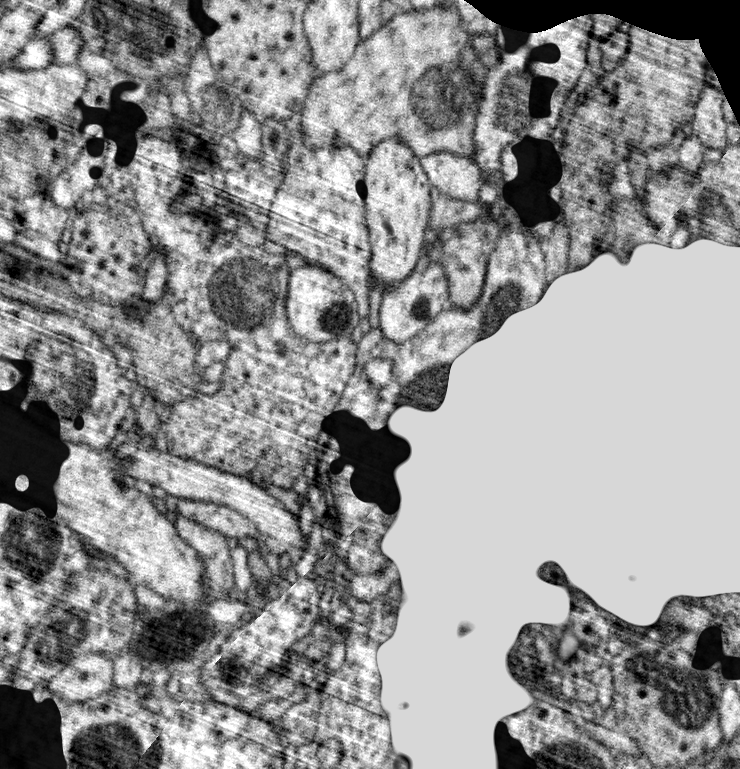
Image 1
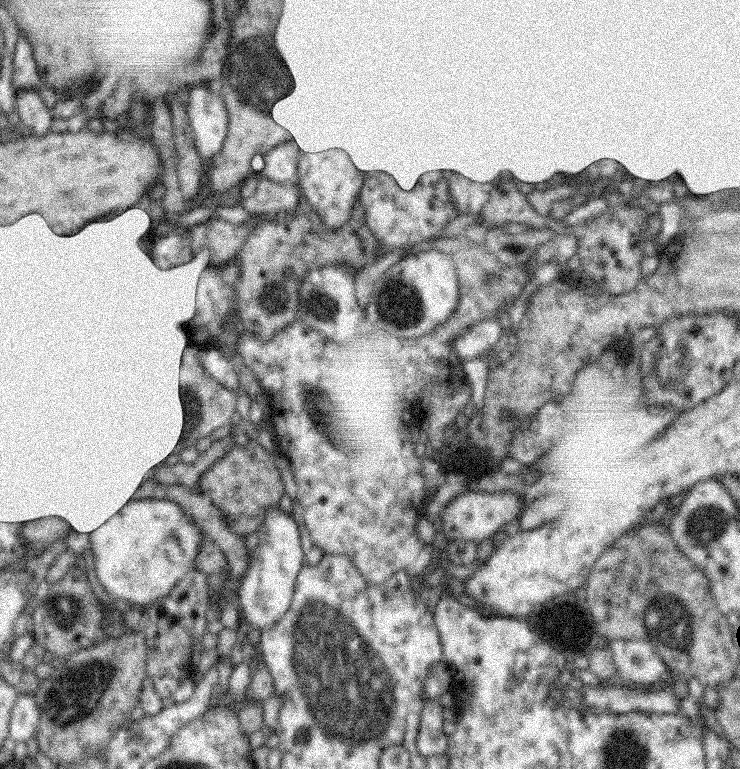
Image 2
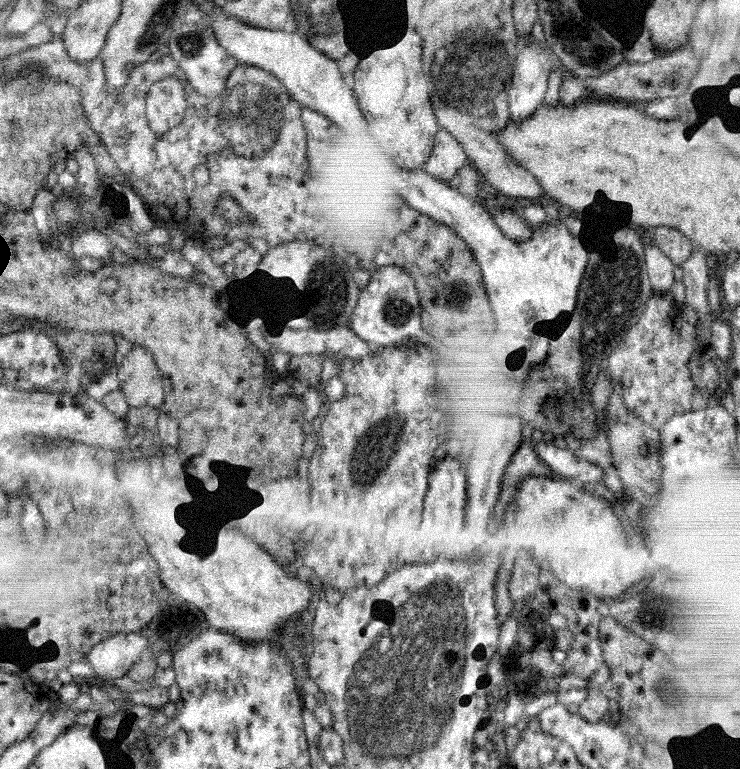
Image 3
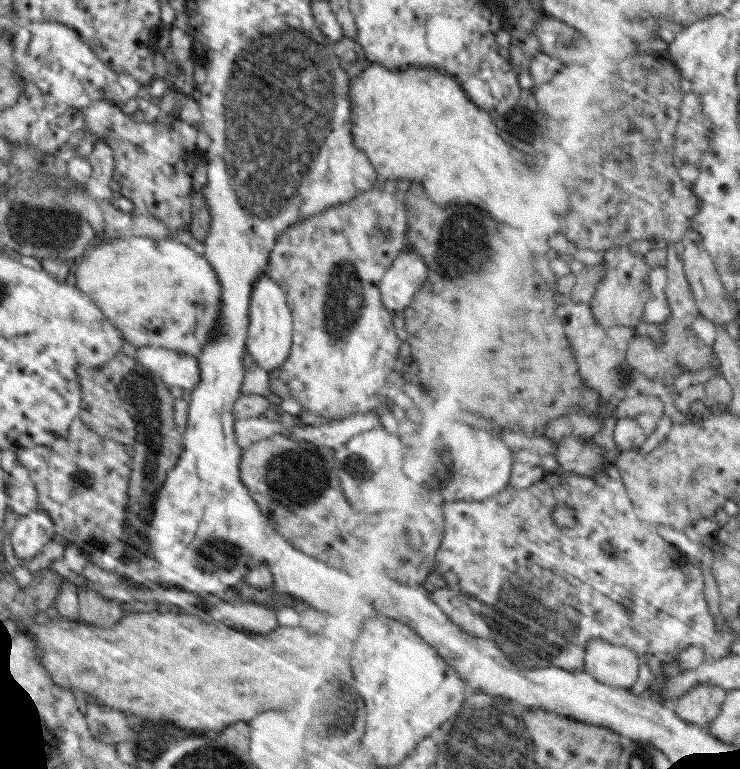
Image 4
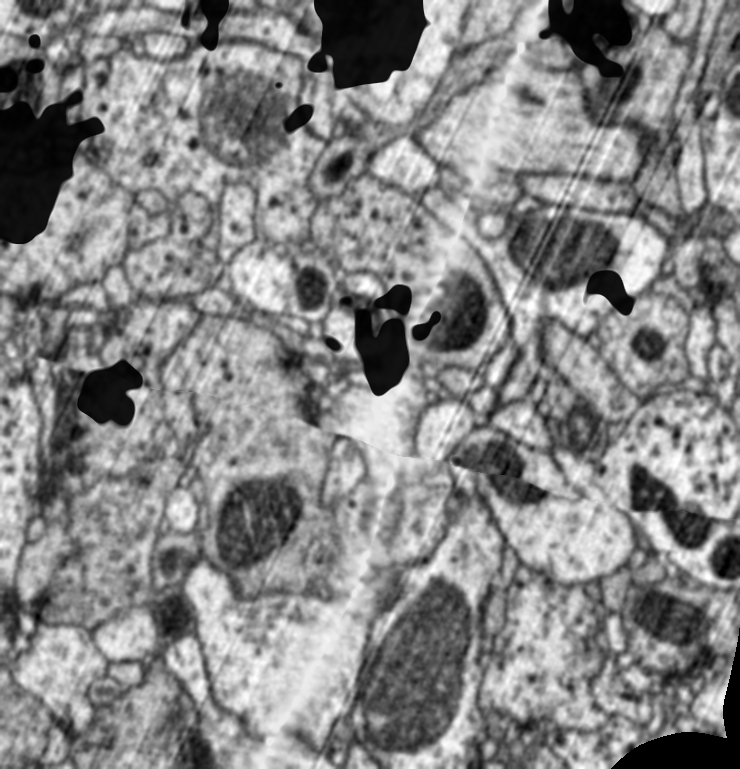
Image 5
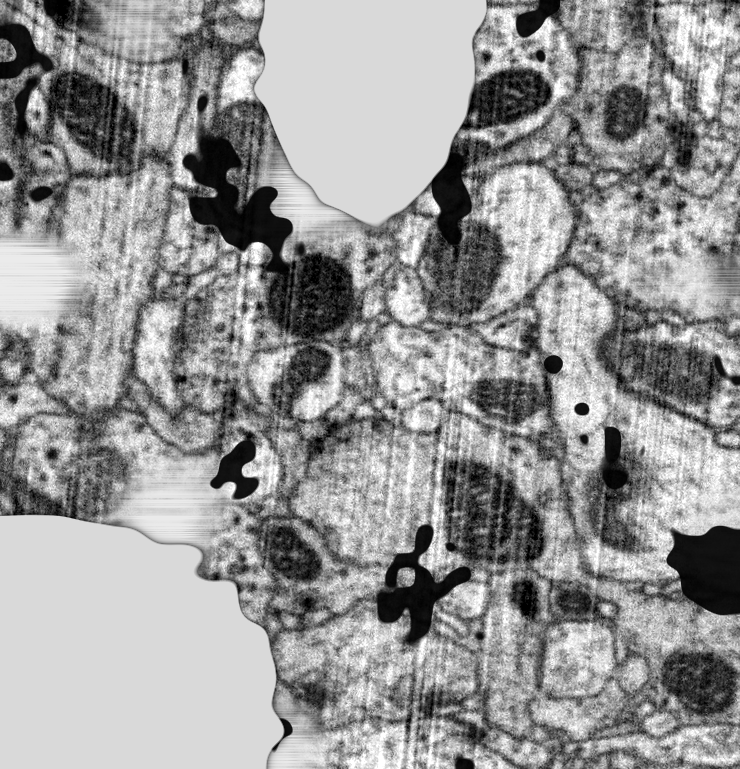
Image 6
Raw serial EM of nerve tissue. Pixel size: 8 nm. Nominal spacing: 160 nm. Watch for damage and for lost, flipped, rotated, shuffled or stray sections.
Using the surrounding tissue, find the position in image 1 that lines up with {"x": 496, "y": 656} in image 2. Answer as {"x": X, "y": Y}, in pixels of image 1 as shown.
{"x": 252, "y": 646}

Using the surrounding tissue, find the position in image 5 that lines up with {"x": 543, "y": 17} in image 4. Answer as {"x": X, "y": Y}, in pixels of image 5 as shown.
{"x": 130, "y": 726}

